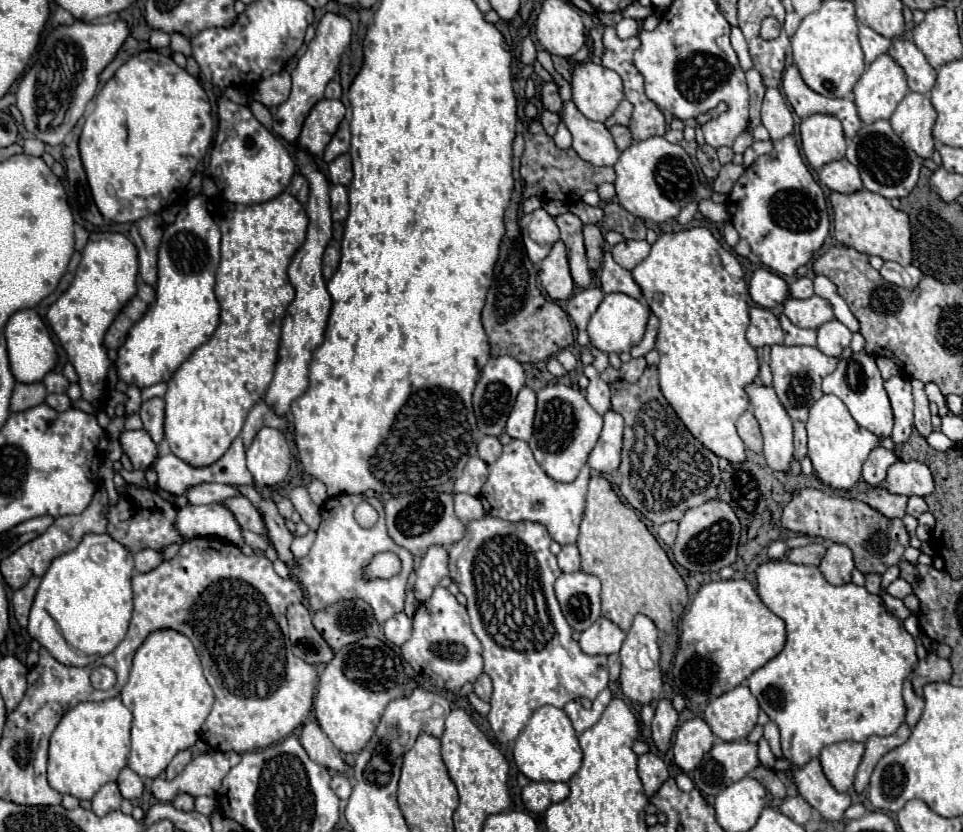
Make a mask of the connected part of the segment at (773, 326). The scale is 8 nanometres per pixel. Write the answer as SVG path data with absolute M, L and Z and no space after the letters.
M751 308L751 324L747 330L747 340L753 348L783 344L783 330L777 316L765 308Z

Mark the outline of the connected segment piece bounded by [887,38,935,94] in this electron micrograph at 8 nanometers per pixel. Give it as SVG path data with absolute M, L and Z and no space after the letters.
M897 38L891 42L891 50L887 54L905 70L909 90L929 94L929 90L935 84L935 70L929 66L923 52L915 46L915 38L913 42Z

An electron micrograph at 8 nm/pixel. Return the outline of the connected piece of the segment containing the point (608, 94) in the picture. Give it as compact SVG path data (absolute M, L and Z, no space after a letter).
M589 60L573 66L573 102L589 120L605 122L623 100L621 76Z

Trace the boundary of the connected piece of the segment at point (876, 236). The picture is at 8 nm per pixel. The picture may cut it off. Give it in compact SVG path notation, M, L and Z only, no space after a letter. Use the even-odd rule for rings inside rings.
M865 188L851 194L831 192L829 198L835 216L835 238L841 244L869 256L881 256L883 260L899 262L901 266L907 266L911 262L911 226L905 212L895 210L887 198L871 194Z

